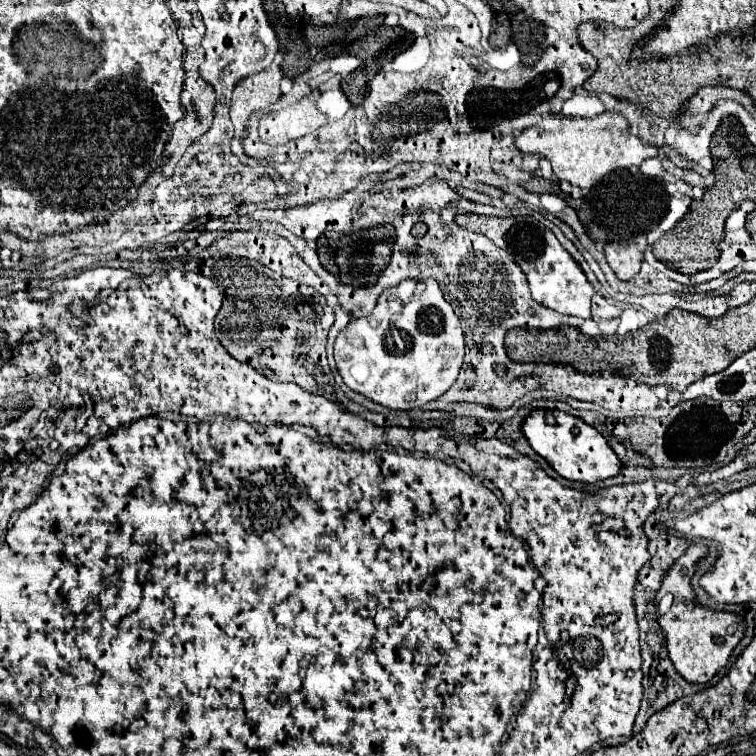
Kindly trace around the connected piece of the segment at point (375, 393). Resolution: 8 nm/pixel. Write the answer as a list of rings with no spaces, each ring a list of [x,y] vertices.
[[[403,280],[393,288],[387,288],[373,312],[365,318],[351,320],[335,340],[335,362],[339,374],[351,390],[365,394],[369,400],[393,410],[421,408],[423,404],[445,394],[457,380],[465,356],[465,338],[459,318],[451,304],[443,298],[437,280]]]

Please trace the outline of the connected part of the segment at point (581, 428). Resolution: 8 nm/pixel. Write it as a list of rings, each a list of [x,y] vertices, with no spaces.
[[[533,410],[521,424],[521,432],[527,438],[529,446],[551,464],[551,468],[567,478],[577,482],[599,482],[611,476],[617,476],[621,470],[621,462],[607,444],[607,440],[581,418],[575,418],[561,410]]]

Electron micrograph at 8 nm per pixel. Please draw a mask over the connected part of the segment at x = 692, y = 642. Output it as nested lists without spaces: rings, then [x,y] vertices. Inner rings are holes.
[[[679,600],[669,614],[659,618],[659,624],[667,640],[667,652],[677,674],[681,674],[681,678],[689,684],[707,684],[727,664],[733,648],[739,644],[743,636],[741,622],[743,614],[717,612],[701,606],[689,608],[683,606]]]

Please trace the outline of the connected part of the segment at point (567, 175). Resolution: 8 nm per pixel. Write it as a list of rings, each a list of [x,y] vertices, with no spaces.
[[[603,112],[595,118],[573,118],[563,114],[549,114],[541,126],[525,128],[517,140],[521,152],[545,156],[559,180],[567,180],[579,188],[591,188],[605,174],[613,170],[635,172],[645,158],[657,156],[657,146],[643,142],[629,126],[627,118],[617,112]]]

